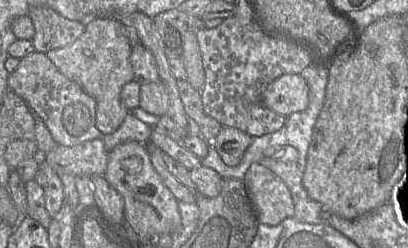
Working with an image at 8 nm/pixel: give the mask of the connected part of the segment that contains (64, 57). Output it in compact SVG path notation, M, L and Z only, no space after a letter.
M94 17L85 23L82 35L72 44L46 53L56 68L79 84L96 101L96 127L103 134L115 132L129 111L121 104L123 86L134 79L130 62L131 45L117 17Z

